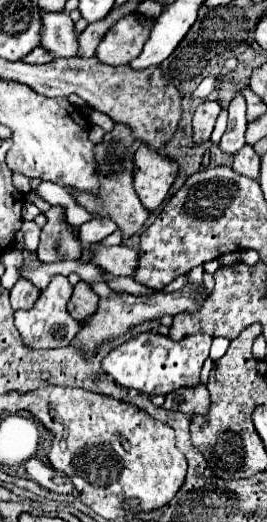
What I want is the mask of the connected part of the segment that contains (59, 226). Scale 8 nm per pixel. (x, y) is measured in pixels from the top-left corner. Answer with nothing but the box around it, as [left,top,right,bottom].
[37,206,83,262]

